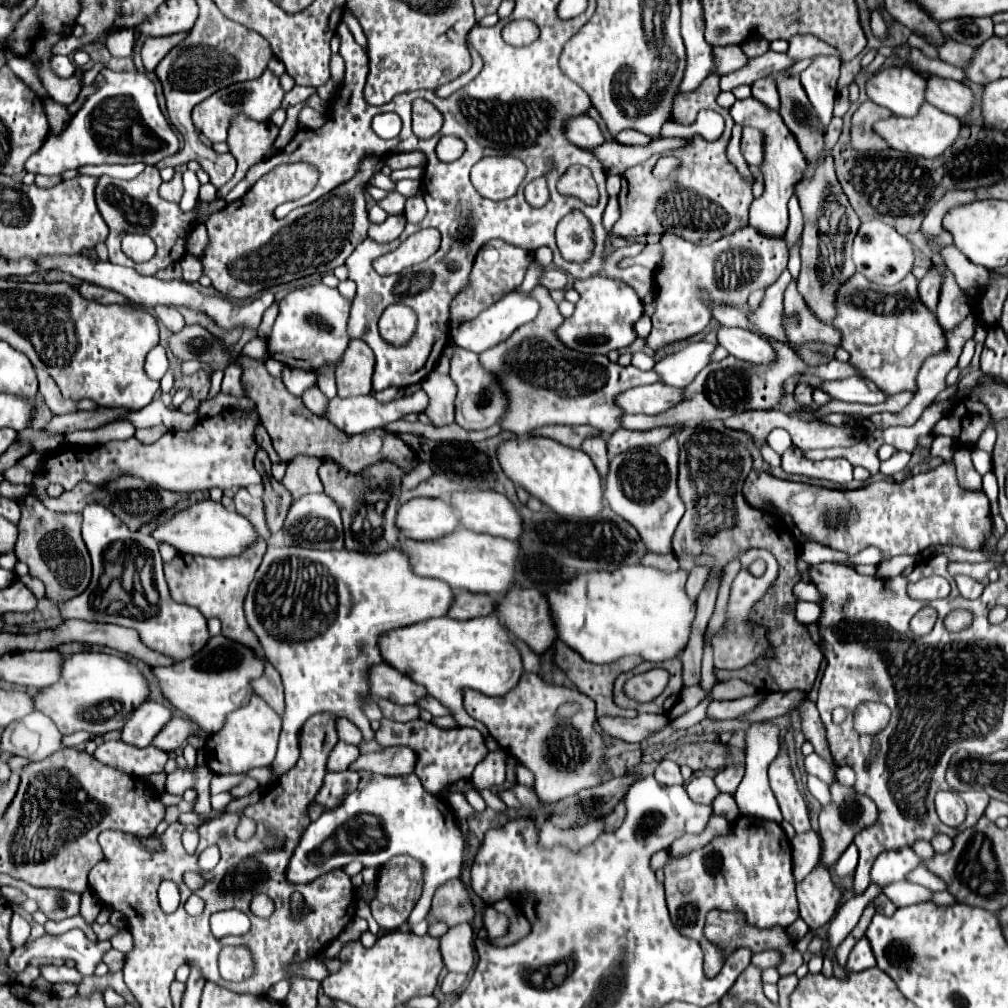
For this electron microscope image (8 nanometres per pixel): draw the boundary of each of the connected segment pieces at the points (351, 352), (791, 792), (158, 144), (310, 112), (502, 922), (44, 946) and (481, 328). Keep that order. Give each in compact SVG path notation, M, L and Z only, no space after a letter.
M351 339L347 353L343 355L339 367L335 367L337 377L337 395L339 397L357 397L369 395L371 375L375 367L375 355L367 343L361 339Z
M787 755L777 757L768 767L771 789L779 801L783 819L789 821L797 833L807 833L811 829L809 811L803 795L797 789L797 783L791 773L791 759Z
M105 69L105 81L99 91L85 101L61 135L49 135L45 145L27 159L25 169L35 175L61 175L63 171L81 165L137 161L157 165L163 157L177 151L179 139L157 105L153 81L139 71L115 73Z
M307 106L299 113L299 122L304 123L309 129L319 129L325 123L325 115Z
M485 907L483 909L483 927L487 929L489 937L501 937L501 935L505 935L505 931L509 927L509 919L505 915L499 915L495 909Z
M71 929L63 935L43 935L37 941L29 941L17 947L9 957L9 967L21 973L33 959L71 959L77 963L77 971L87 977L93 975L95 965L101 961L101 947L91 943L81 929Z
M507 293L499 299L499 303L493 303L489 309L481 311L473 321L461 323L457 329L451 331L451 341L463 349L469 349L473 353L483 353L491 347L495 347L497 343L501 343L503 339L507 339L517 327L533 321L537 317L539 311L539 303L535 299L531 299L527 293Z

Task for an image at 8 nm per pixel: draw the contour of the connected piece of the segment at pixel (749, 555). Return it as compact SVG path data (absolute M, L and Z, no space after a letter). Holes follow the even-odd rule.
M751 549L751 551L743 553L741 561L743 561L743 569L737 573L737 577L733 579L733 587L731 587L731 597L729 597L729 607L727 607L727 621L723 625L725 633L717 633L713 637L715 667L717 669L741 669L741 667L745 667L745 665L753 663L755 659L769 653L769 643L765 639L765 629L751 625L749 623L749 613L751 613L751 607L765 595L767 587L777 579L777 561L769 551L763 551L763 549ZM755 559L763 559L765 565L767 565L767 571L761 577L753 577L751 571L749 571L749 565Z

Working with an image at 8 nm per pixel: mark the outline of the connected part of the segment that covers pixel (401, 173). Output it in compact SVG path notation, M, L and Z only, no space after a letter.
M409 167L409 169L399 169L391 173L393 181L401 181L401 179L421 179L423 177L423 167Z

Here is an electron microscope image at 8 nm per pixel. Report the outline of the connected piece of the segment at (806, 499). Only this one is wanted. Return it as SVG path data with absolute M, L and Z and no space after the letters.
M943 463L933 471L913 475L901 483L875 481L859 489L843 491L783 481L753 469L743 485L743 495L755 509L769 511L777 517L791 517L807 539L849 555L871 545L879 547L887 557L919 555L931 545L945 543L975 551L985 543L985 533L991 529L987 495L983 491L961 489L953 463Z

